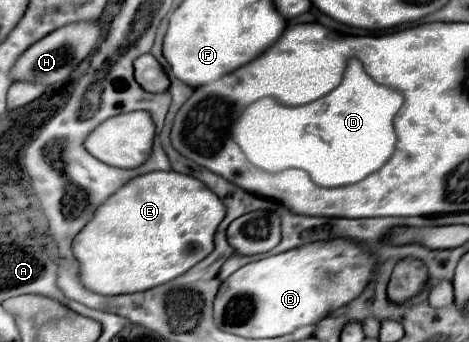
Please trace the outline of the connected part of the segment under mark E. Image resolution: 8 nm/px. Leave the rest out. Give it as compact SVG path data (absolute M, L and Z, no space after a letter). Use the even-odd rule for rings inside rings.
M152 171L130 179L102 203L90 223L74 237L72 253L80 263L82 285L100 295L138 293L176 279L208 257L214 249L214 233L226 215L226 207L202 181L176 171Z

